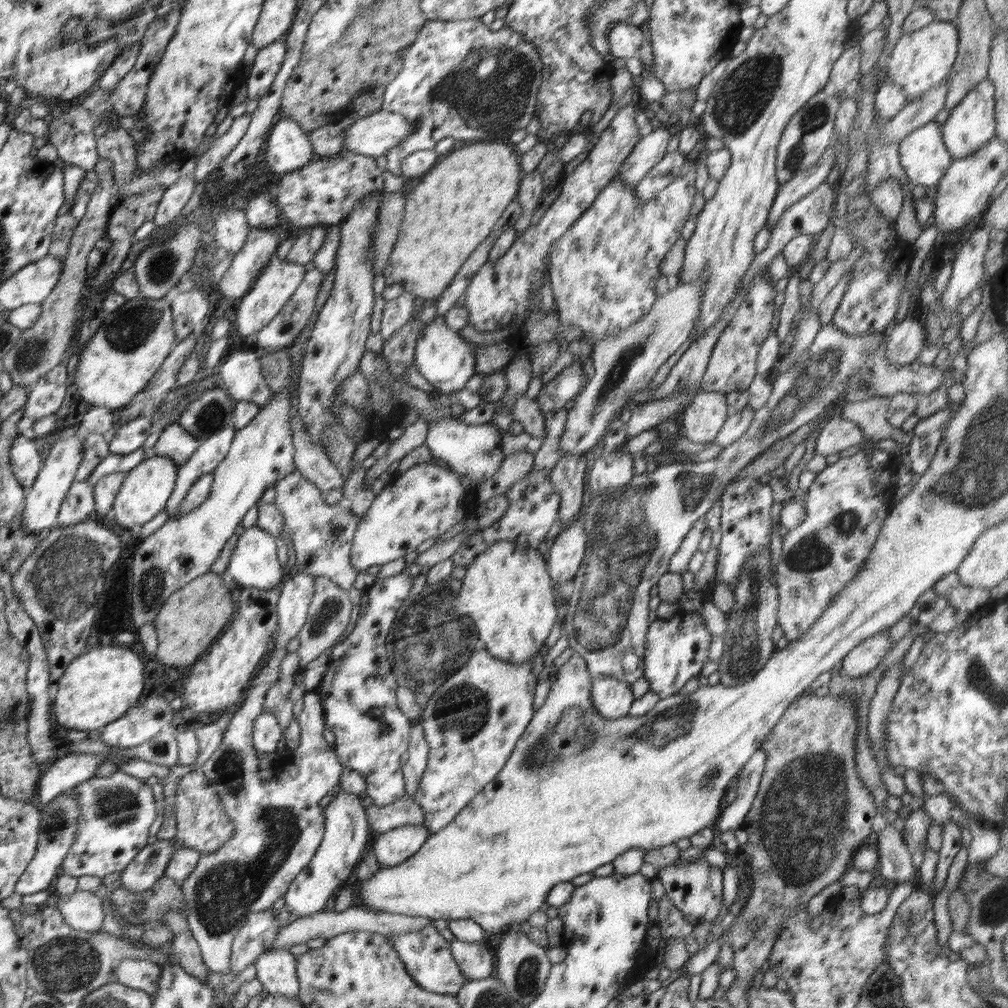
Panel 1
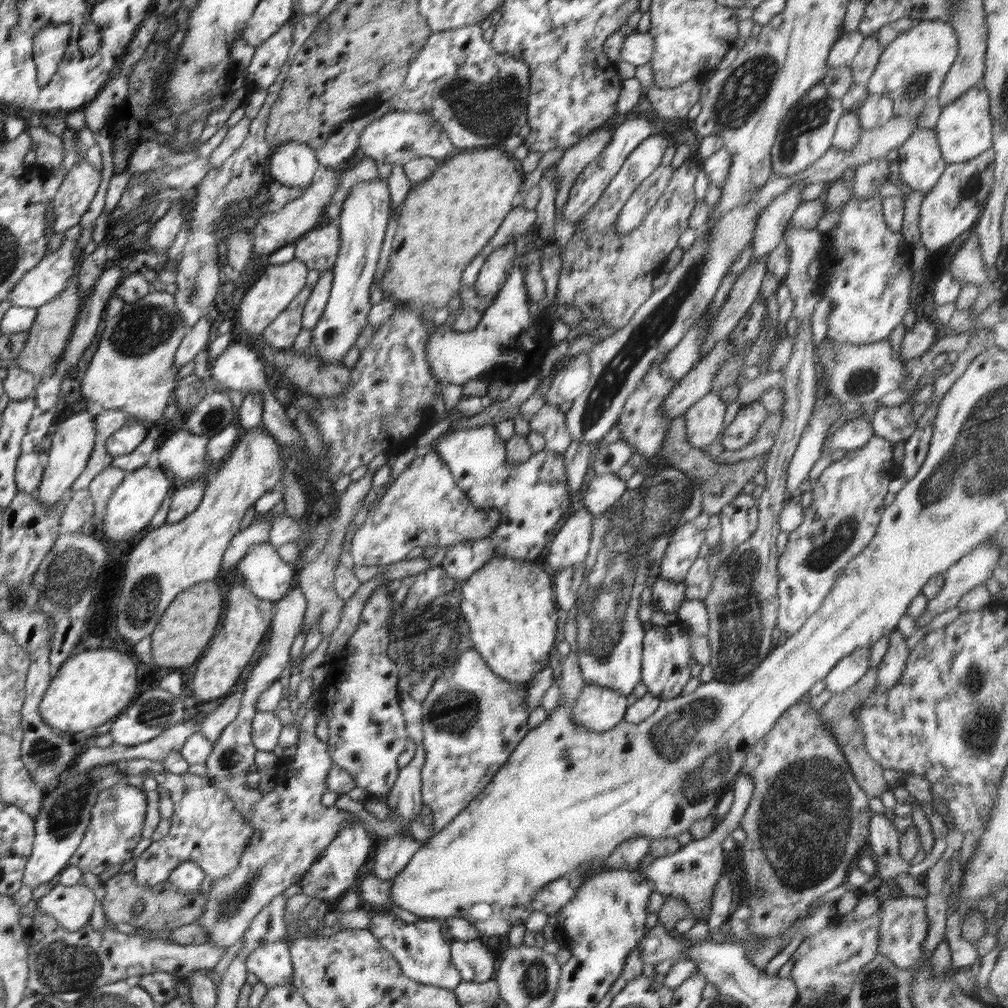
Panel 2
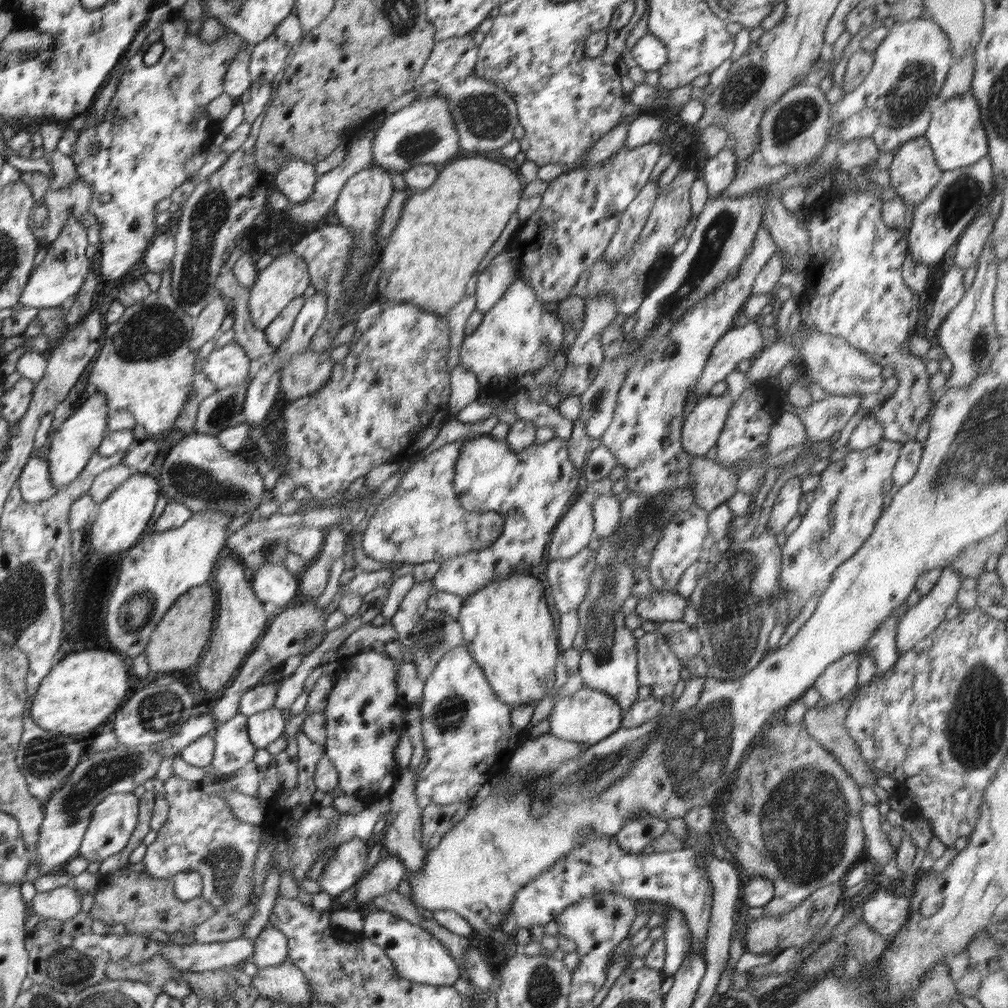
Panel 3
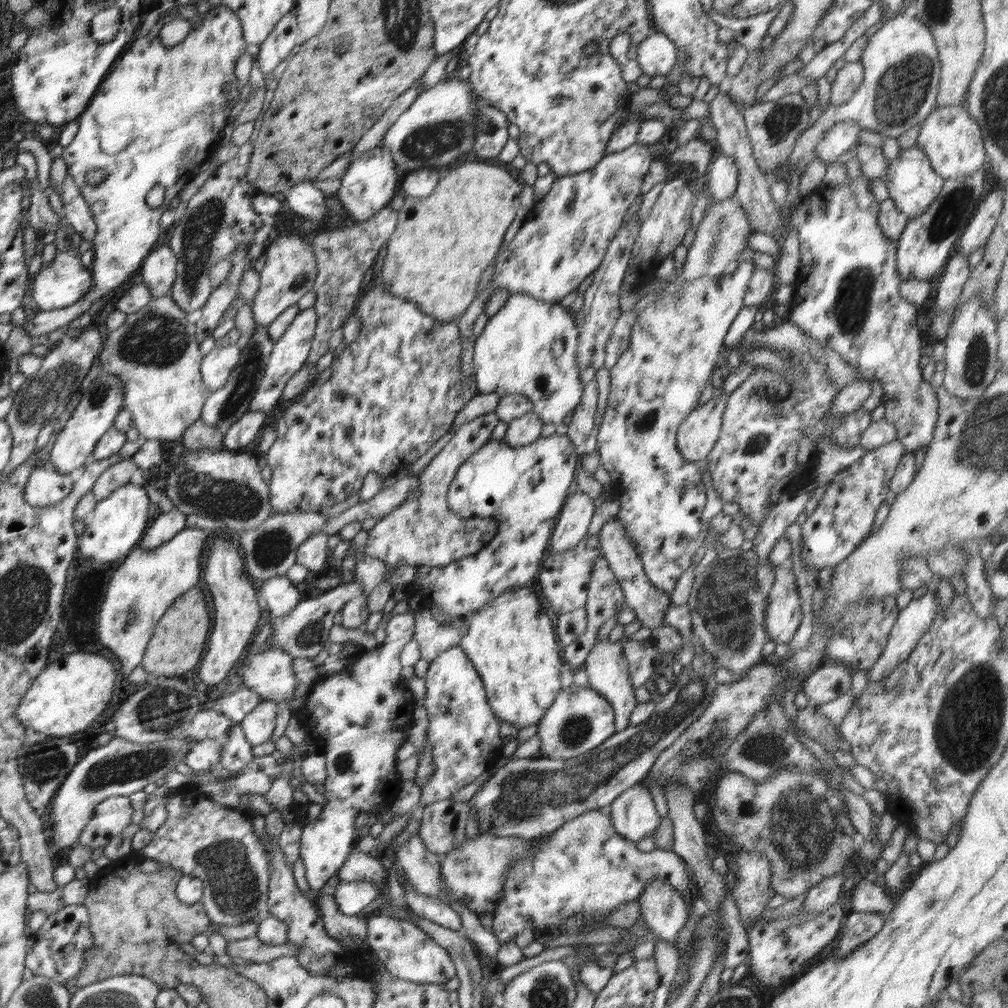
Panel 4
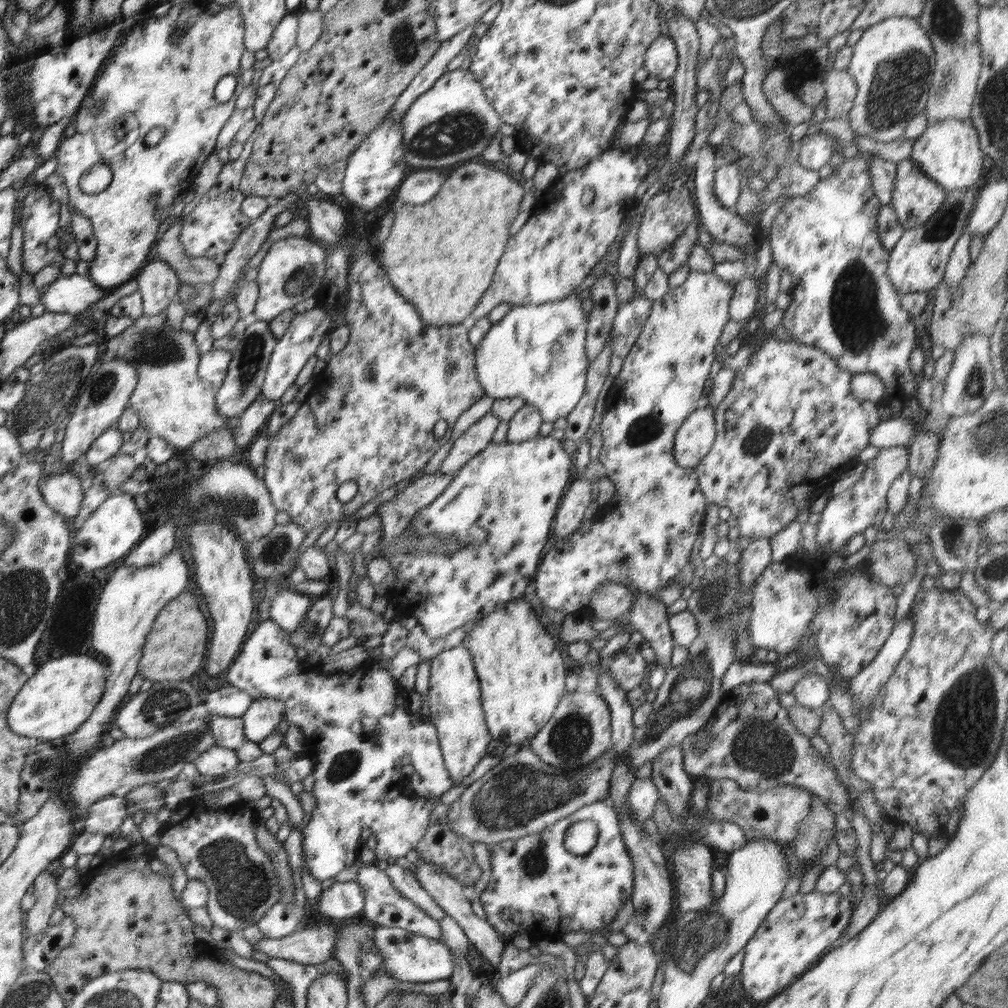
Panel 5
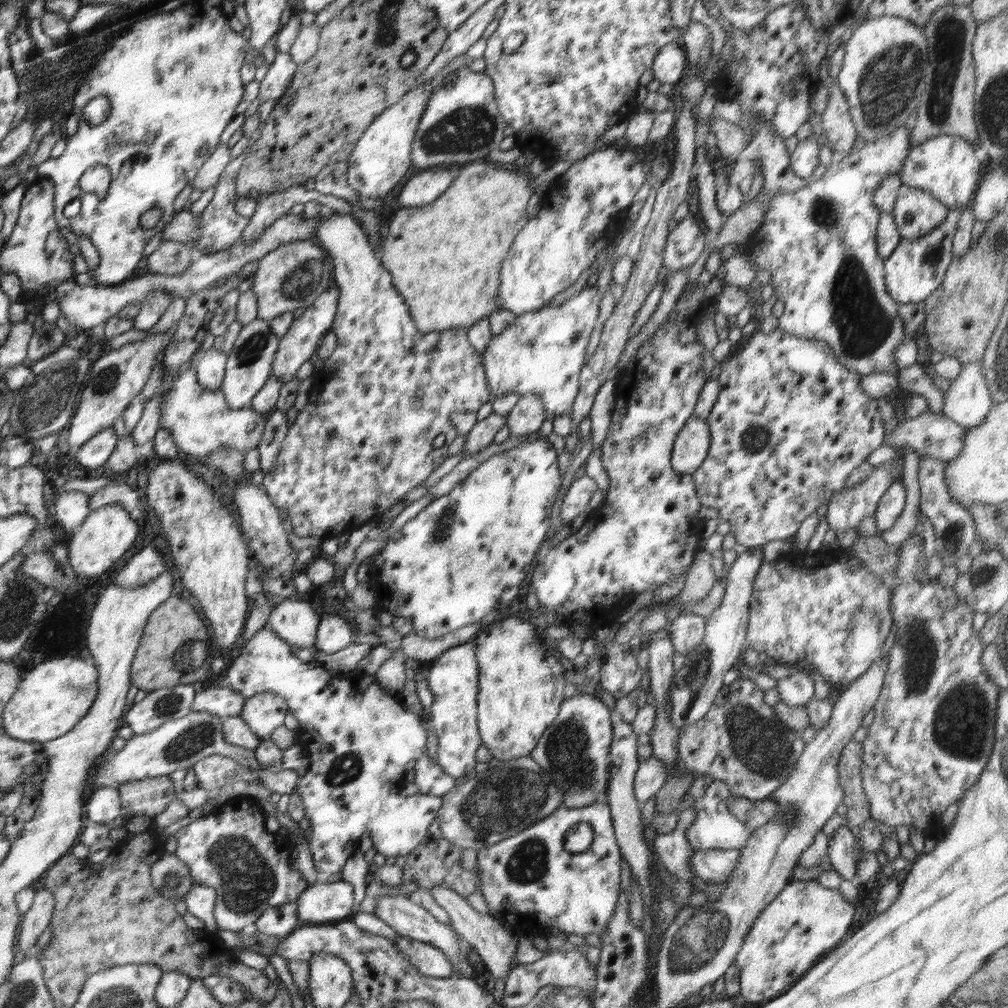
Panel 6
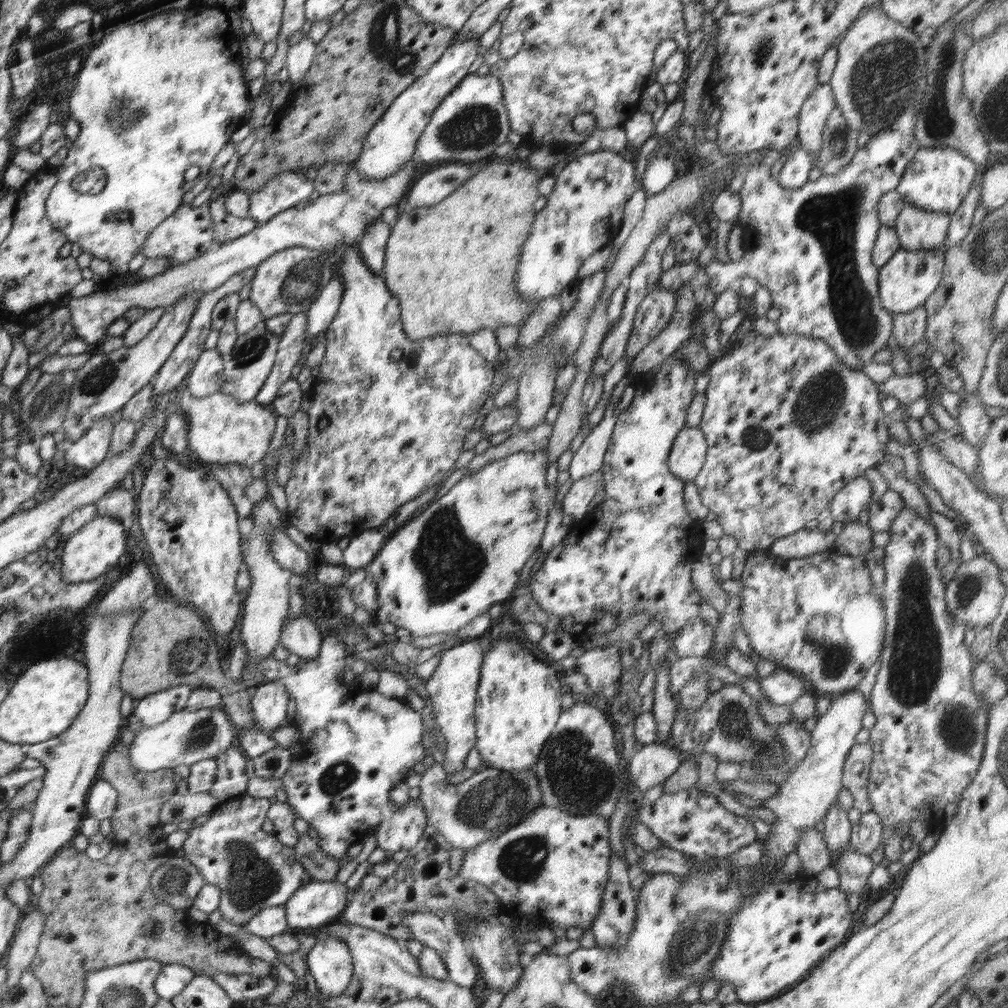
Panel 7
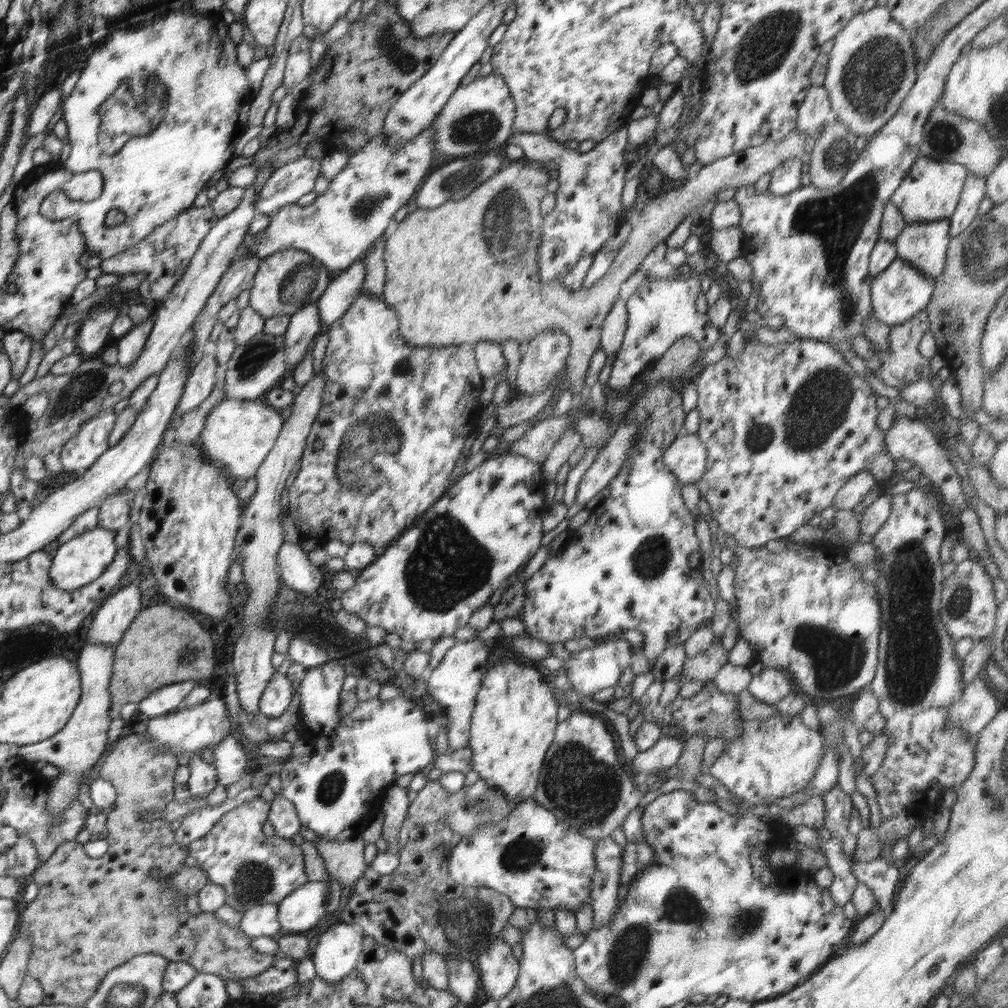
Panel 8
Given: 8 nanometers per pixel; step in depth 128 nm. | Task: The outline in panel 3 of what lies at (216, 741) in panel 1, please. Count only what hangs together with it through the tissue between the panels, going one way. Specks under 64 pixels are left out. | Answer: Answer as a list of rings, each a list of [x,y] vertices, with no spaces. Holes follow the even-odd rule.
[[[394,569],[380,570],[372,573],[358,571],[357,575],[346,586],[342,586],[334,594],[333,602],[330,602],[330,606],[324,612],[320,612],[316,607],[316,603],[307,599],[303,600],[300,606],[296,606],[296,608],[288,608],[288,610],[284,608],[278,611],[275,614],[275,619],[268,626],[268,630],[261,636],[261,640],[256,648],[252,649],[245,658],[246,660],[240,668],[236,679],[228,687],[224,688],[224,694],[221,696],[221,699],[218,699],[215,707],[210,710],[213,714],[216,728],[239,713],[238,703],[241,701],[243,694],[252,687],[259,685],[266,672],[281,667],[290,656],[298,654],[298,656],[303,658],[315,650],[317,646],[320,646],[326,635],[324,624],[328,616],[338,609],[340,599],[346,593],[358,593],[362,596],[369,594],[372,590],[378,588],[378,586],[382,586],[384,582],[388,582],[388,579],[394,572],[396,572]]]

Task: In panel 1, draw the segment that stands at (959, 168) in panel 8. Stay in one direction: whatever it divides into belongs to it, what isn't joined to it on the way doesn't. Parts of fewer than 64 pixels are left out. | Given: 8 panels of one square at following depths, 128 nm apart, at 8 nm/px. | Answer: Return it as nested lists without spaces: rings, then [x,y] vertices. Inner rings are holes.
[[[985,79],[975,88],[972,88],[958,106],[950,112],[948,120],[942,125],[942,140],[946,150],[953,159],[964,158],[976,152],[978,148],[984,146],[996,133],[995,120],[995,87],[994,84]]]

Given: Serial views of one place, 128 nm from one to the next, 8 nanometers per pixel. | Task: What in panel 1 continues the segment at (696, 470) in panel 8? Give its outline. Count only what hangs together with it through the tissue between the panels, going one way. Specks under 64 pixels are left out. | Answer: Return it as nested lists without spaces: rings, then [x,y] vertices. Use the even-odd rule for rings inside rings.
[[[700,390],[680,415],[684,435],[690,442],[711,442],[725,423],[726,395]]]

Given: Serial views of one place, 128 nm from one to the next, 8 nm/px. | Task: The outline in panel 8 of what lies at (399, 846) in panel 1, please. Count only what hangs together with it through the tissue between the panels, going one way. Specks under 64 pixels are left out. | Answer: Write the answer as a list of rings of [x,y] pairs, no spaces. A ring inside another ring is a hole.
[[[310,882],[299,886],[278,905],[279,932],[282,935],[314,930],[324,920],[330,900],[330,883]]]

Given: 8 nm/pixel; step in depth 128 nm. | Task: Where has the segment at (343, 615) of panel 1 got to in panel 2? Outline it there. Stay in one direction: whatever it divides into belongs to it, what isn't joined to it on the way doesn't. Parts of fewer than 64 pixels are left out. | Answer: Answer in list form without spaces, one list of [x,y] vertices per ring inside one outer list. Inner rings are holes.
[[[368,470],[362,478],[357,481],[352,481],[344,494],[340,495],[338,507],[332,517],[332,536],[330,536],[328,542],[326,542],[326,550],[324,550],[312,564],[298,568],[295,582],[300,586],[300,589],[302,589],[302,593],[304,593],[303,596],[307,601],[307,608],[305,616],[303,617],[304,624],[307,626],[306,634],[310,627],[314,626],[318,618],[322,618],[319,627],[322,630],[323,636],[328,636],[328,634],[332,634],[336,629],[340,618],[342,617],[346,601],[340,599],[340,597],[336,595],[336,590],[334,589],[334,567],[336,567],[338,557],[340,557],[340,552],[342,552],[344,537],[348,532],[348,526],[350,526],[350,523],[354,520],[354,516],[356,516],[356,513],[363,504],[366,494],[370,492],[372,477],[376,471],[377,470]]]

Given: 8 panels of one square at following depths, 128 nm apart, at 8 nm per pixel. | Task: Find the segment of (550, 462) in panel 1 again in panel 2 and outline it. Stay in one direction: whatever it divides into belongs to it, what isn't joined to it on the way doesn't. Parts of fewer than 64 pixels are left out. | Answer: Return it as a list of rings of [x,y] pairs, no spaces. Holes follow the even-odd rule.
[[[543,405],[529,420],[529,430],[532,432],[540,432],[544,436],[547,441],[544,448],[545,451],[555,452],[559,455],[563,455],[573,442],[573,438],[570,436],[568,427],[566,426],[565,414],[560,411],[559,405]]]

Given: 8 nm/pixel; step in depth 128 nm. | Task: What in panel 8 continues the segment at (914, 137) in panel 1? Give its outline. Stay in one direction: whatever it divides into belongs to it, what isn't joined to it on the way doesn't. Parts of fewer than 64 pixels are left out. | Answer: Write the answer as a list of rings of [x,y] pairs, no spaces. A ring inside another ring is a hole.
[[[949,219],[908,222],[894,242],[897,258],[936,280],[945,267],[949,228]]]

